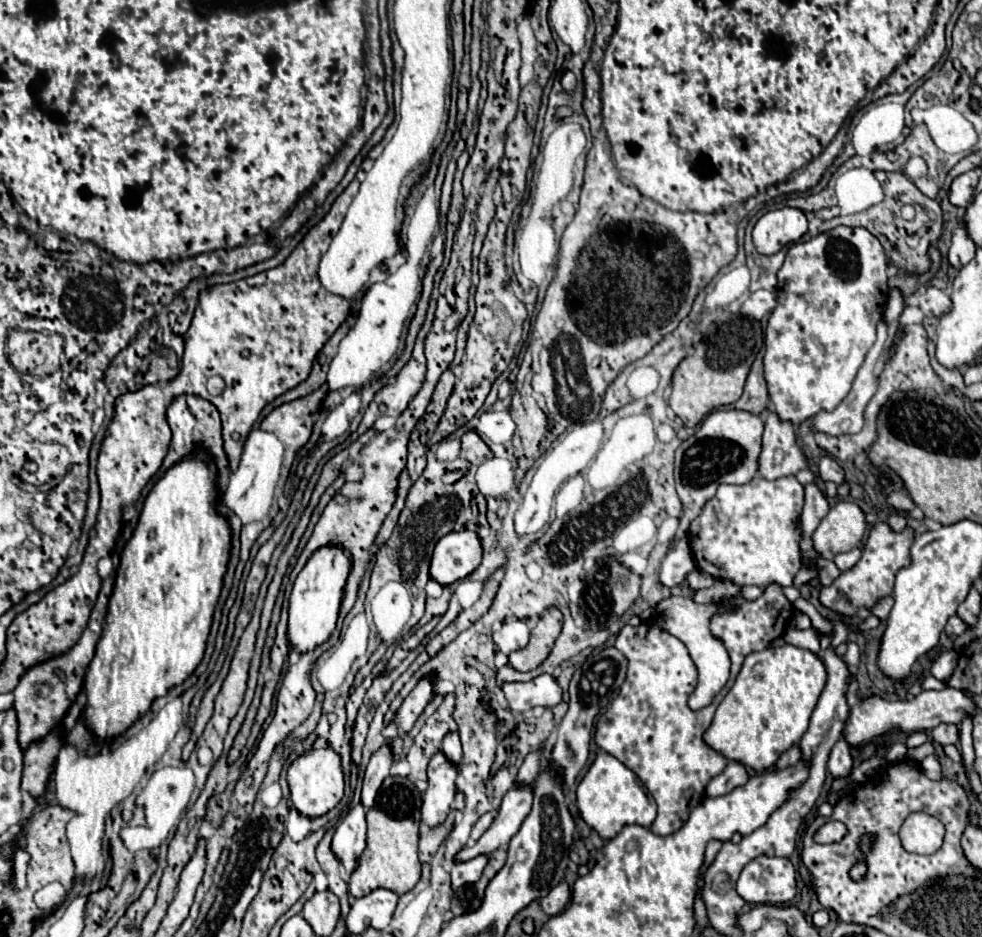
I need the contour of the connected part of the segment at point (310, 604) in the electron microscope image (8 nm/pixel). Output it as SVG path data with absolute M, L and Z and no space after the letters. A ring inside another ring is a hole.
M327 544L323 548L317 548L311 554L307 564L295 578L293 592L289 598L287 636L293 648L297 648L299 652L307 652L307 650L317 648L331 636L337 624L349 572L351 572L351 556L347 556L345 548L339 544Z

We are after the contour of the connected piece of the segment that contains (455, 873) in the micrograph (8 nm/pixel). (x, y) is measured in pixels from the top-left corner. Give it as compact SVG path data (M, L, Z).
M475 856L475 860L467 860L467 862L455 862L455 866L451 868L451 882L453 888L459 888L463 884L473 884L481 878L483 868L487 866L489 856Z

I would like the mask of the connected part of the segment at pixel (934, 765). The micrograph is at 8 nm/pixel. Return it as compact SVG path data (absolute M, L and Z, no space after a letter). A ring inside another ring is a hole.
M927 756L927 758L923 760L923 770L925 770L925 774L927 774L931 780L939 780L939 778L941 778L941 766L939 766L939 762L935 760L935 756Z

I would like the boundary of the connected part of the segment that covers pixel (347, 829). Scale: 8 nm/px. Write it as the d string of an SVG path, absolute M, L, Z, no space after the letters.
M357 804L355 808L349 810L345 820L337 826L333 844L331 844L335 856L345 866L347 874L351 874L355 870L357 858L365 850L365 832L367 832L365 808L363 808L363 804Z

